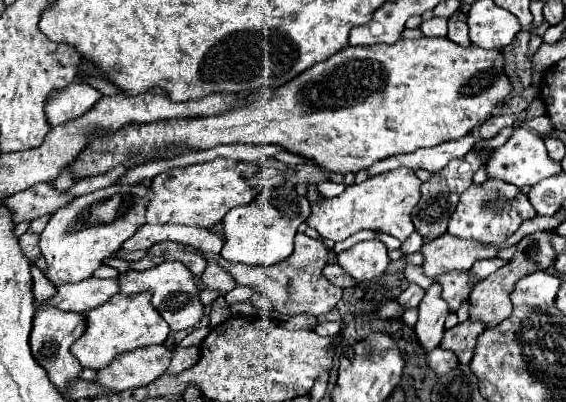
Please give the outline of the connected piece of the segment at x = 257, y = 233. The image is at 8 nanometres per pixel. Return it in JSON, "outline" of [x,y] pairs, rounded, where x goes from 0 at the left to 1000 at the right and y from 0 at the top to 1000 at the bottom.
{"outline":[[[502,458],[488,473],[459,478],[442,507],[410,517],[392,542],[396,567],[396,617],[392,637],[410,652],[428,657],[491,657],[505,647],[519,622],[519,587],[527,562],[544,542],[548,507],[537,488],[527,488],[516,458]]]}

